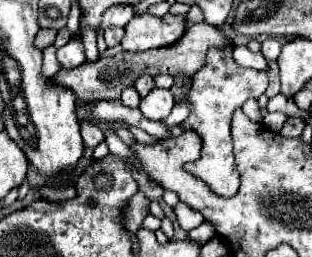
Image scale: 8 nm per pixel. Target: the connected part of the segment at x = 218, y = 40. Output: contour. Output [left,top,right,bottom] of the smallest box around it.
[53,23,229,101]

